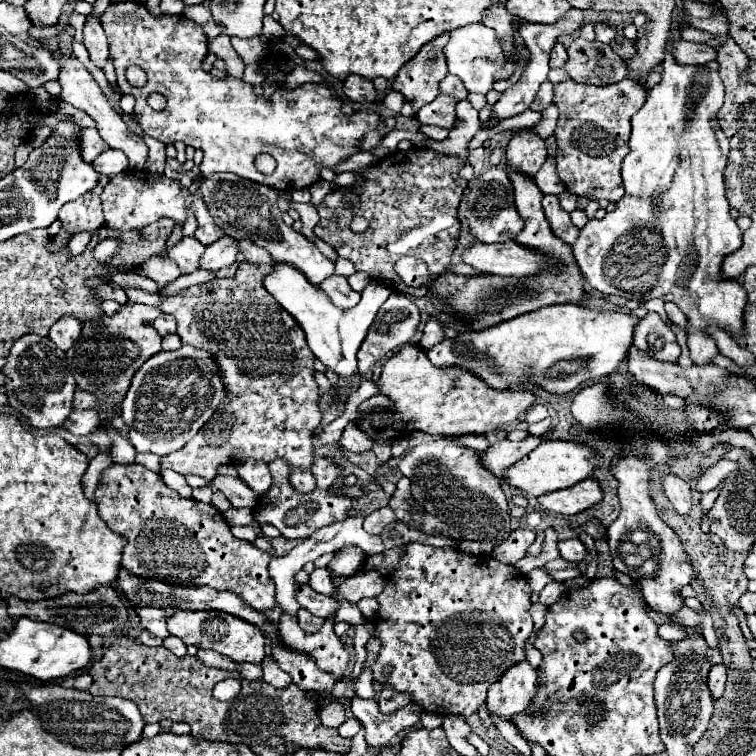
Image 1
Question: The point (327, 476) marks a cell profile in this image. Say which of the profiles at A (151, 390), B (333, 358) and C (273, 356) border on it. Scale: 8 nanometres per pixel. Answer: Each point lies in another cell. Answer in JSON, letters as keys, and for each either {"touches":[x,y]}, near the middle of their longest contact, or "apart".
{"A":"apart","B":"apart","C":{"touches":[314,479]}}

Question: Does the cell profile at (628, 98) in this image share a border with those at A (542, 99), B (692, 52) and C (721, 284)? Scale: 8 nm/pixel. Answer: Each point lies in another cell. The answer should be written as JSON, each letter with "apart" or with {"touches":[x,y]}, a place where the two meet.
{"A":{"touches":[553,94]},"B":"apart","C":{"touches":[628,148]}}

